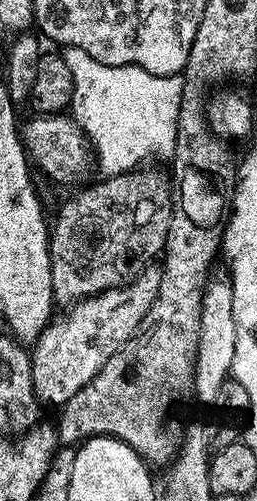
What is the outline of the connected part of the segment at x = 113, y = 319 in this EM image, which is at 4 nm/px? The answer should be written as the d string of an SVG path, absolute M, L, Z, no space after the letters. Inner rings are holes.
M156 264L148 265L146 269L120 289L108 289L95 293L92 297L78 301L66 317L54 316L45 326L36 341L31 345L31 375L33 376L33 391L42 406L54 405L60 407L82 389L137 333L139 323L143 323L143 315L155 301L159 291L161 269Z

